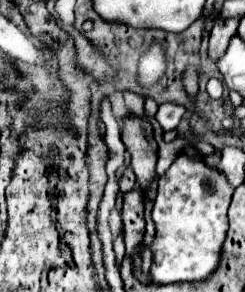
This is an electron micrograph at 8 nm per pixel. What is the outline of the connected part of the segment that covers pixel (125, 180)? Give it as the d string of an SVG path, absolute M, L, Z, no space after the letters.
M128 166L128 168L124 170L124 174L120 176L118 184L120 184L120 192L130 192L130 190L136 186L136 176L132 176L132 168L130 168L130 166Z

